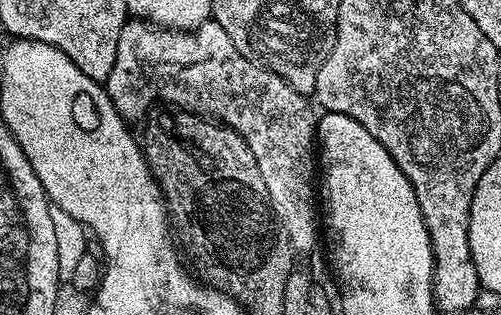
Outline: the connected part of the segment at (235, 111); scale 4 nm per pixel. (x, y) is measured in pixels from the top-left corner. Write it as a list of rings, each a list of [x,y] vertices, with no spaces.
[[[211,18],[204,20],[203,23],[192,30],[158,28],[156,24],[150,24],[147,20],[126,19],[123,30],[119,34],[119,50],[115,50],[115,66],[111,66],[111,74],[104,80],[103,87],[106,94],[111,98],[115,110],[126,122],[134,122],[133,120],[144,121],[150,115],[151,109],[157,106],[152,106],[152,104],[157,104],[160,100],[166,100],[169,104],[177,104],[169,106],[176,106],[178,109],[200,114],[206,118],[216,118],[220,123],[227,124],[230,128],[235,129],[247,142],[247,146],[251,146],[251,154],[255,154],[255,162],[259,162],[259,174],[263,174],[263,182],[267,182],[267,190],[273,208],[281,217],[281,225],[285,227],[285,233],[289,235],[289,245],[293,248],[294,253],[309,252],[316,246],[317,228],[319,232],[319,208],[318,205],[317,208],[313,205],[313,188],[315,192],[315,141],[317,138],[318,117],[315,112],[313,116],[314,105],[310,103],[306,96],[299,94],[286,80],[279,78],[274,72],[268,72],[266,68],[261,68],[258,64],[253,64],[247,58],[243,58],[243,54],[239,54],[239,50],[235,50],[231,38],[227,38],[227,30],[223,30],[223,26],[219,26]]]

